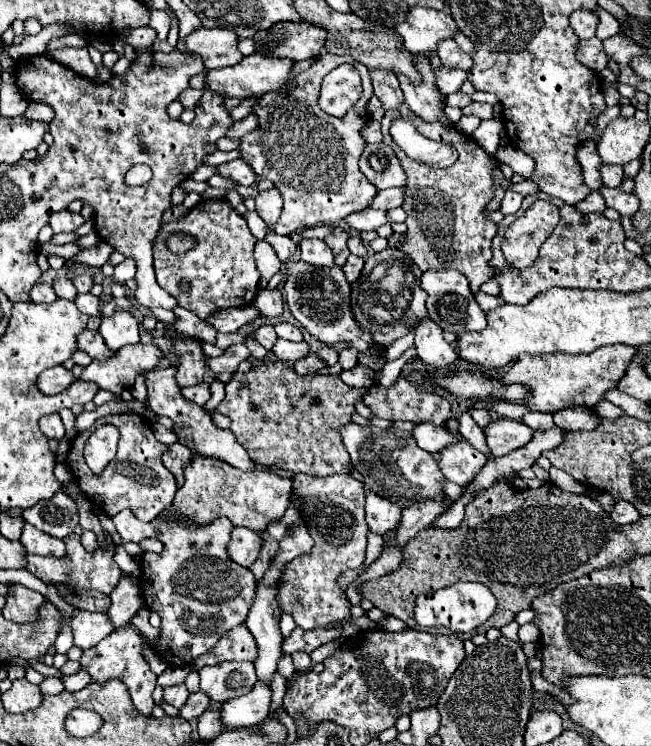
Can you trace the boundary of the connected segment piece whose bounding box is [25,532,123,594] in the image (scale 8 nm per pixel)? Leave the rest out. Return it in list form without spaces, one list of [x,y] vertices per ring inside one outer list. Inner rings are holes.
[[[103,532],[103,534],[105,534],[105,548],[97,546],[97,550],[87,552],[81,544],[81,538],[77,534],[69,534],[69,538],[63,540],[65,546],[67,546],[67,556],[65,558],[41,558],[41,556],[27,554],[25,556],[25,560],[27,560],[25,568],[33,576],[41,578],[47,584],[67,584],[67,586],[73,586],[75,590],[99,590],[103,594],[109,594],[117,586],[123,572],[117,566],[117,562],[113,560],[117,544],[113,542],[109,532]]]

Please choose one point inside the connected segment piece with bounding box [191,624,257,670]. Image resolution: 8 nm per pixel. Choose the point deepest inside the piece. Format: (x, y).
(237, 644)

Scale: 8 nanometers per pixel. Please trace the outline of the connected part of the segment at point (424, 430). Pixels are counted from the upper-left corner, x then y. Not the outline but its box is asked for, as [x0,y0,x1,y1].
[413,424,457,454]

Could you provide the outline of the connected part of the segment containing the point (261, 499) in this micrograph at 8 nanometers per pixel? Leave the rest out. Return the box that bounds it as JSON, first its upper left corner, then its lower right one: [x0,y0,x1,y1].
[157,456,293,532]

